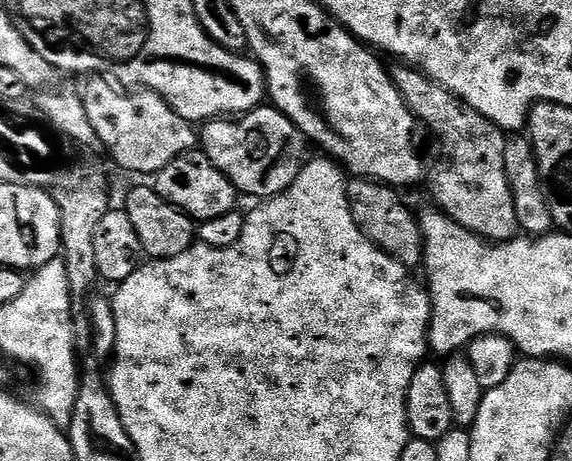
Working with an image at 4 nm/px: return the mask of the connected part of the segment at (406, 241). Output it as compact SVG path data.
M350 179L346 183L349 207L356 227L385 254L391 255L406 269L420 267L424 259L424 242L418 217L412 214L401 200L396 189L369 179Z

